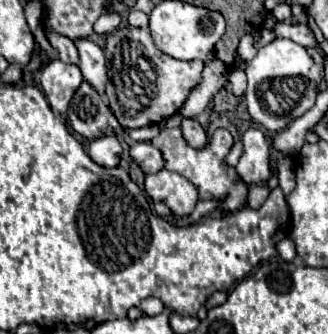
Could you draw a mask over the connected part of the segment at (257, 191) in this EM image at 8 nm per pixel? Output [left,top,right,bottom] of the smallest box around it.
[248,185,270,209]

